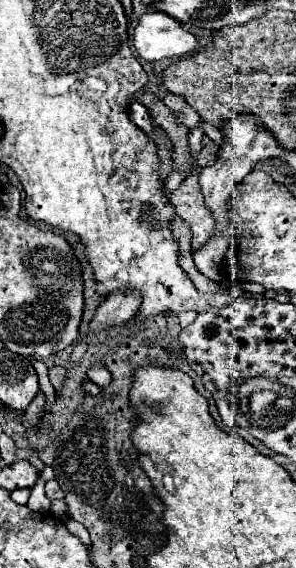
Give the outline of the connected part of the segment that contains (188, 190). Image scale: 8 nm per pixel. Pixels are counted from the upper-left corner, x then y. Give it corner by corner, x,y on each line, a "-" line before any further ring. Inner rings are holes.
196,169
184,183
174,191
170,203
176,207
176,215
188,221
192,229
192,247
200,247
210,239
210,231
214,231
214,219
206,215
206,205
202,203
202,193
198,191
198,171

